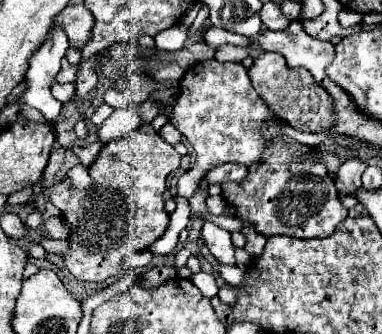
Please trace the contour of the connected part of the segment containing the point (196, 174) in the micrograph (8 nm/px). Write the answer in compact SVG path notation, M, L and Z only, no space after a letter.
M204 60L192 70L184 74L178 88L178 98L170 106L160 106L156 100L146 100L140 118L142 122L152 122L156 116L170 116L170 122L176 130L182 132L184 138L192 144L196 152L196 164L180 176L178 182L178 196L190 198L196 190L196 182L206 176L206 172L216 164L244 164L252 166L258 164L260 154L268 146L266 140L260 138L260 130L264 130L264 118L272 112L264 104L264 100L256 94L250 78L240 62L218 62L218 60Z

